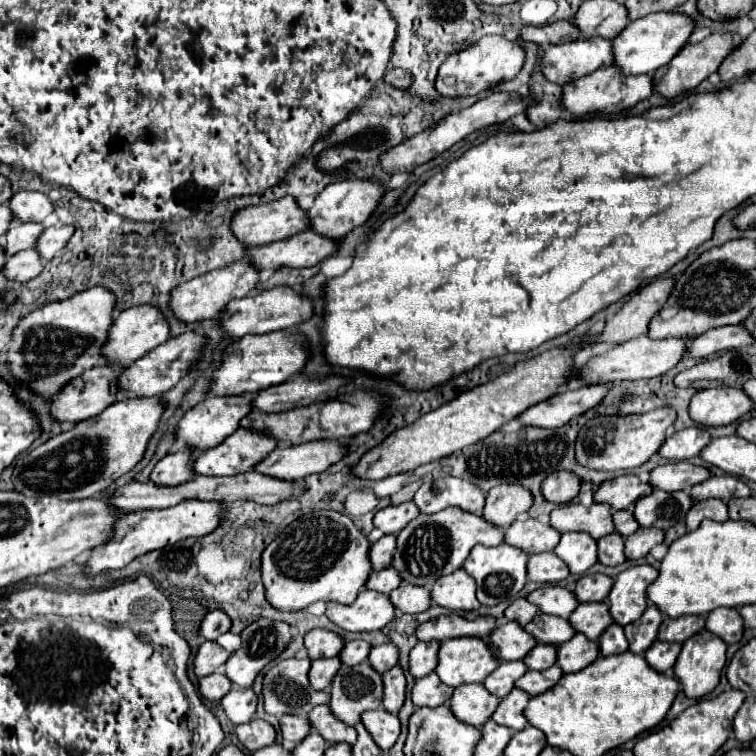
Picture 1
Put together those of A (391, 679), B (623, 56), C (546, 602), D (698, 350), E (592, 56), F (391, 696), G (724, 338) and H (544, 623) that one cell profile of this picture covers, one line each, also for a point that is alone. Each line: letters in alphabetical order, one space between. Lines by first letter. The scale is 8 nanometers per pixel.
A F
B
C
D G
E
H

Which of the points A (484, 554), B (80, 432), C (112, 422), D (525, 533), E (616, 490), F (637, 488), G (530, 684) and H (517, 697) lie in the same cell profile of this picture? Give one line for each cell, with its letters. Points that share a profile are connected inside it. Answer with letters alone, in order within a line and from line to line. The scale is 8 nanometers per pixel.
A
B C
D
E F
G
H

